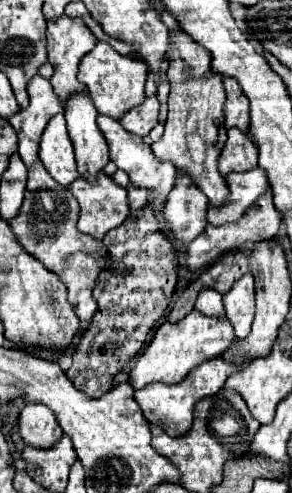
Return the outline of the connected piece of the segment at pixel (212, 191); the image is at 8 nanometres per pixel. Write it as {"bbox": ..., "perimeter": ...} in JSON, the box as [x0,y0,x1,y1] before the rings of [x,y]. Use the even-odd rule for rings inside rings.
{"bbox":[152,30,230,206],"perimeter":[[[172,30],[174,50],[170,50],[170,98],[168,98],[168,118],[164,136],[152,144],[152,152],[162,162],[172,162],[178,170],[188,174],[194,184],[208,196],[210,206],[226,204],[230,194],[226,178],[218,172],[218,158],[226,144],[227,130],[224,128],[224,86],[222,76],[210,68],[210,52],[202,50],[190,36],[182,30]],[[198,112],[198,114],[188,114]]]}

